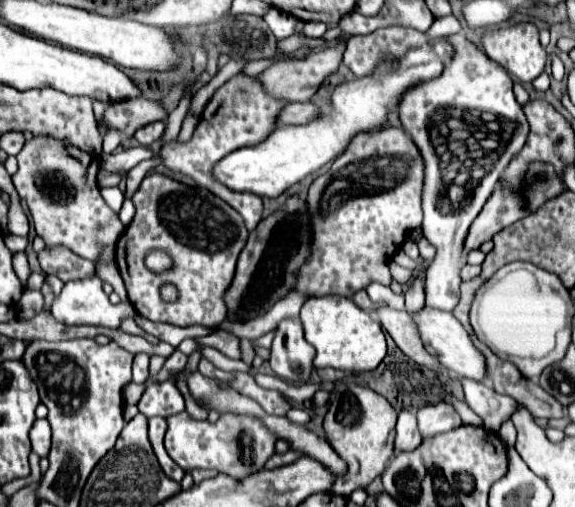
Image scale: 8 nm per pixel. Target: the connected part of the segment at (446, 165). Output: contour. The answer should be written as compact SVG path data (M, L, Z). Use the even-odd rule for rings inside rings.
M463 34L439 40L447 40L449 46L455 48L455 56L447 60L441 76L419 82L403 92L399 100L399 120L419 148L425 164L421 228L423 236L437 248L435 260L427 268L425 304L451 312L459 302L459 270L465 264L461 248L467 228L491 196L507 162L523 148L527 118L523 116L521 104L515 100L511 76L503 66L489 60L487 54ZM461 124L463 130L455 130L461 128Z

